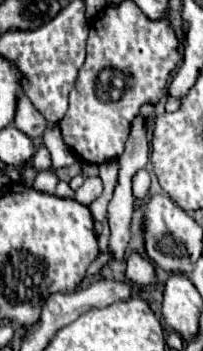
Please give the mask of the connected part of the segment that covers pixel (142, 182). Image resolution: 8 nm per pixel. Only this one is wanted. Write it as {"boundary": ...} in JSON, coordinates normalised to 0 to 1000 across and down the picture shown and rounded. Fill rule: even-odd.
{"boundary":[[[685,484],[655,507],[655,558],[675,570],[704,570],[724,564],[734,553],[734,524],[744,524],[744,507],[734,507],[734,490],[724,484]]]}

